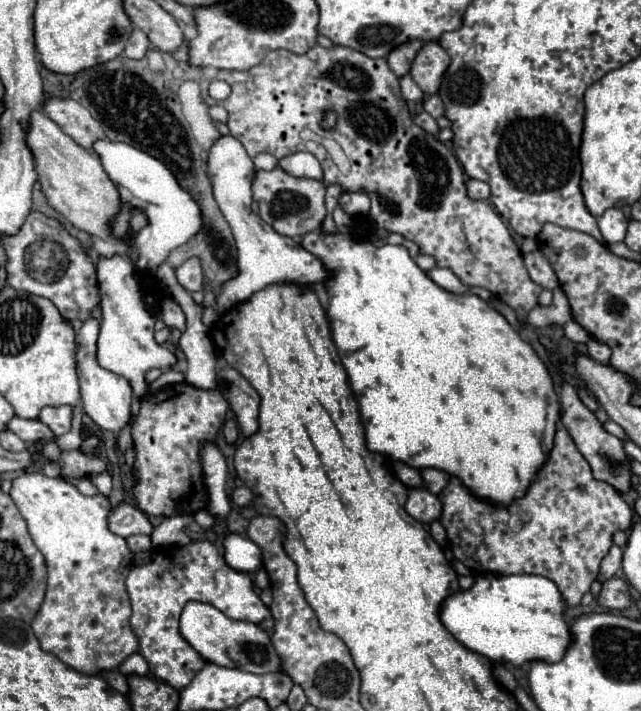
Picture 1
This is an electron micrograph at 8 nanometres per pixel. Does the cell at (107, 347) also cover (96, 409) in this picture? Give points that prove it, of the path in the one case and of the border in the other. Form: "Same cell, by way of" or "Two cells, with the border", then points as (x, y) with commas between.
Two cells, with the border (101, 322), (97, 341), (98, 362), (102, 368), (126, 378), (131, 384), (134, 397)

